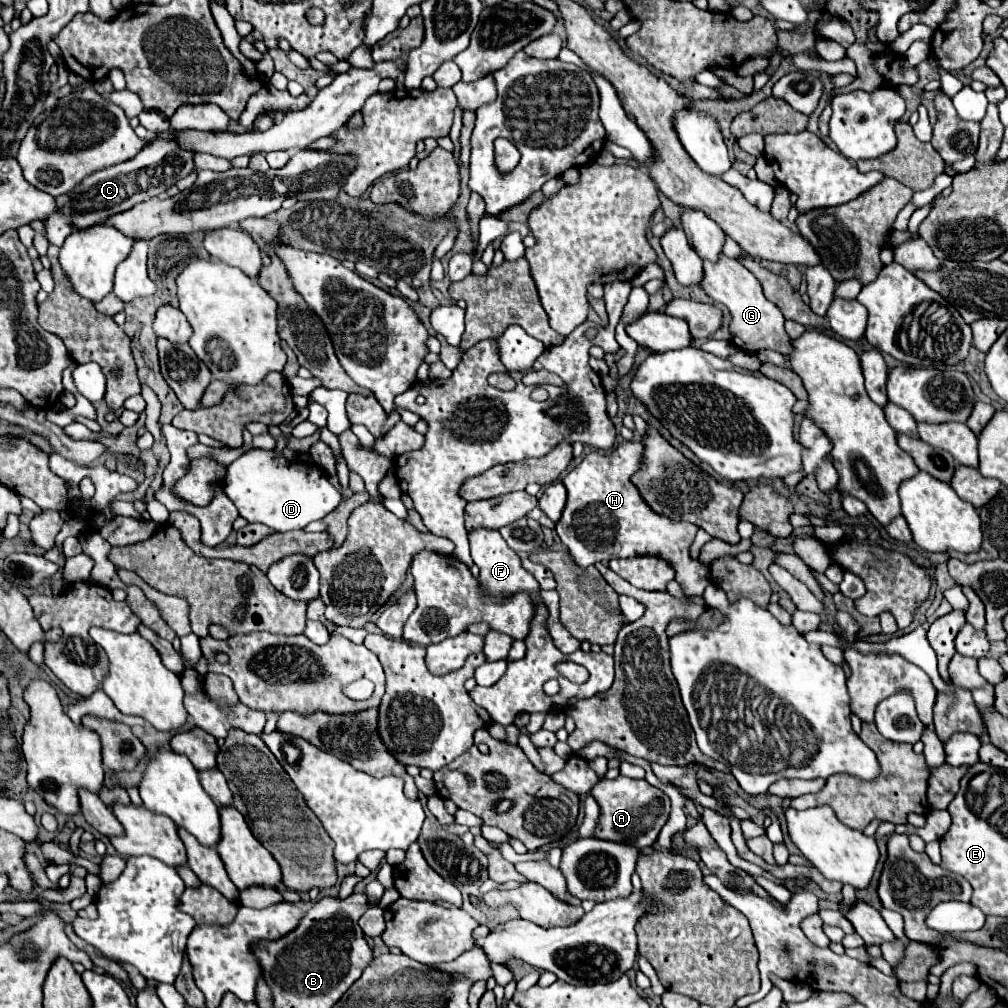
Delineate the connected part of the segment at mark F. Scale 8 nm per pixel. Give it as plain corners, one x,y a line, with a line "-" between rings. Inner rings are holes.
491,528
471,530
469,532
469,546
471,546
471,558
480,569
479,581
481,587
488,594
491,594
495,600
503,600
503,598
507,598
515,592
521,592
521,590
537,596
539,584
535,584
535,578
529,572
525,572
519,556
507,546
507,542
501,538
499,530
491,530

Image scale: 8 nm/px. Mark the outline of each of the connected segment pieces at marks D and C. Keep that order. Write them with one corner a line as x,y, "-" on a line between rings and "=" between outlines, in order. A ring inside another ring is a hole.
263,448
249,450
229,464
223,492
247,522
265,524
275,532
303,530
309,522
325,518
345,500
317,464
301,458
291,464
283,454
=
173,130
153,134
135,158
115,164
111,168
97,170
91,176
87,176
81,184
77,184
75,190
57,196
55,198
57,210
45,218
43,236
49,240
49,244
61,246
71,232
101,224
113,214
125,212
139,202
147,202
149,198
163,194
169,186
177,184
181,178
185,178
195,170
193,156
195,152
179,146

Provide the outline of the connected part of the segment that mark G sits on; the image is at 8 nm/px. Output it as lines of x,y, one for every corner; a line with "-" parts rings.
721,254
717,262
703,260
703,278
701,278
699,286
715,302
721,302
729,308
729,314
731,314
729,332
731,332
733,344
739,350
757,352
757,350
769,348
769,350
775,350
775,352
781,352
781,354
791,352
789,336
783,328
783,322
785,322
783,314
779,312
779,308
775,308
775,304
771,304
763,296
759,280
739,260
727,258
725,254

